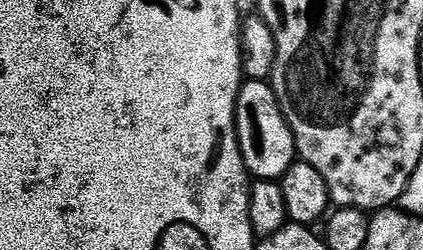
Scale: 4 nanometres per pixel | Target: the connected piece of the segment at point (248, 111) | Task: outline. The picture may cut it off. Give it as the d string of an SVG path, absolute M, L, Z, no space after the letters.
M246 79L237 93L237 140L250 177L257 180L280 181L295 163L293 132L285 120L285 114L277 103L272 83Z

